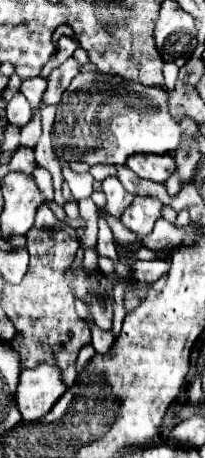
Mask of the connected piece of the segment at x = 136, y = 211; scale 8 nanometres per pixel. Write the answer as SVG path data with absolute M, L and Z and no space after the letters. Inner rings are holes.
M135 196L131 206L121 214L121 222L133 230L139 238L147 236L153 230L153 224L157 218L161 218L163 202L149 196Z

